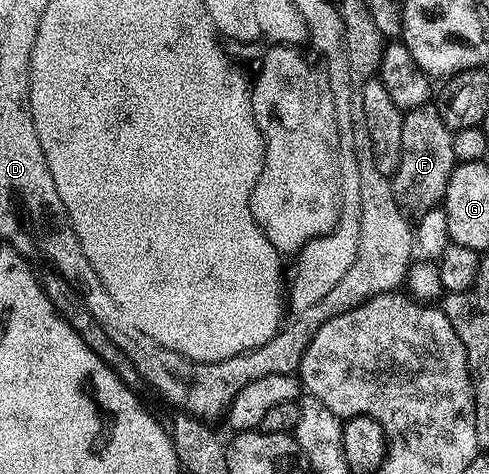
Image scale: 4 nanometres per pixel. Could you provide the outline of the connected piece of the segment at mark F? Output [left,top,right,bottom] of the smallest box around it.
[390,102,458,218]

